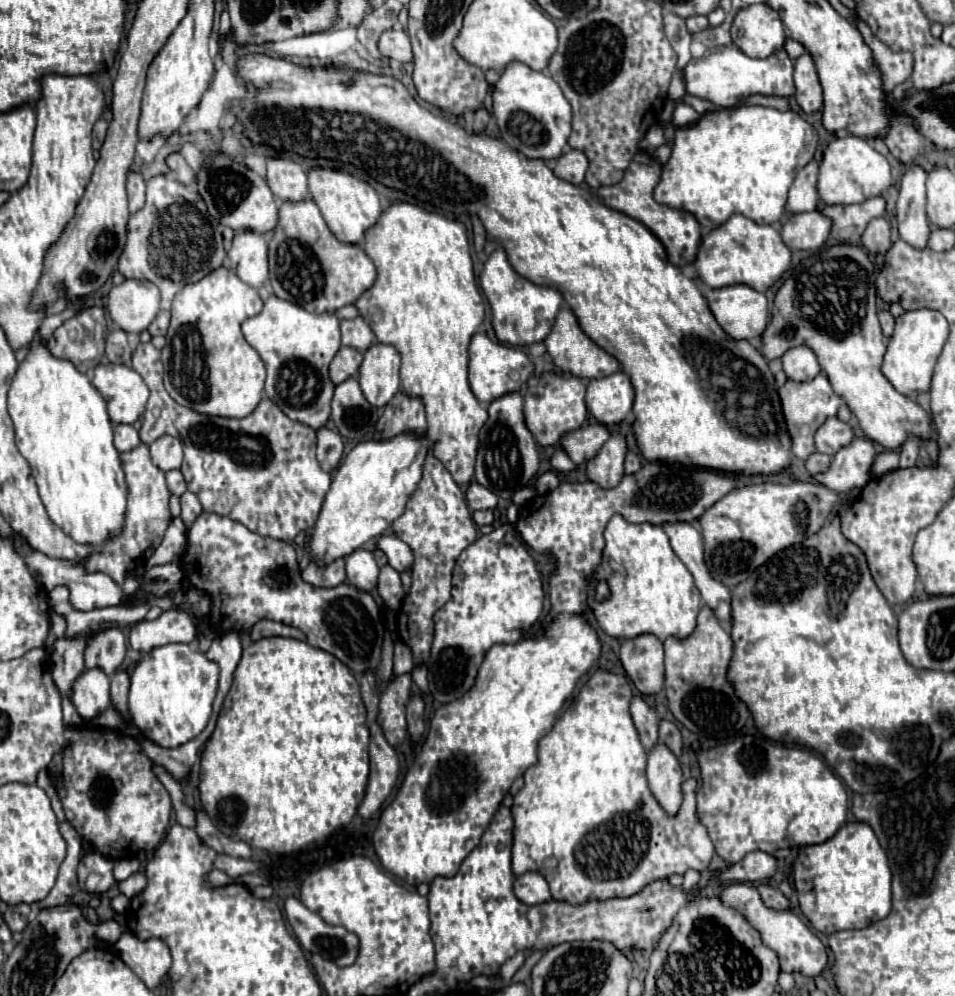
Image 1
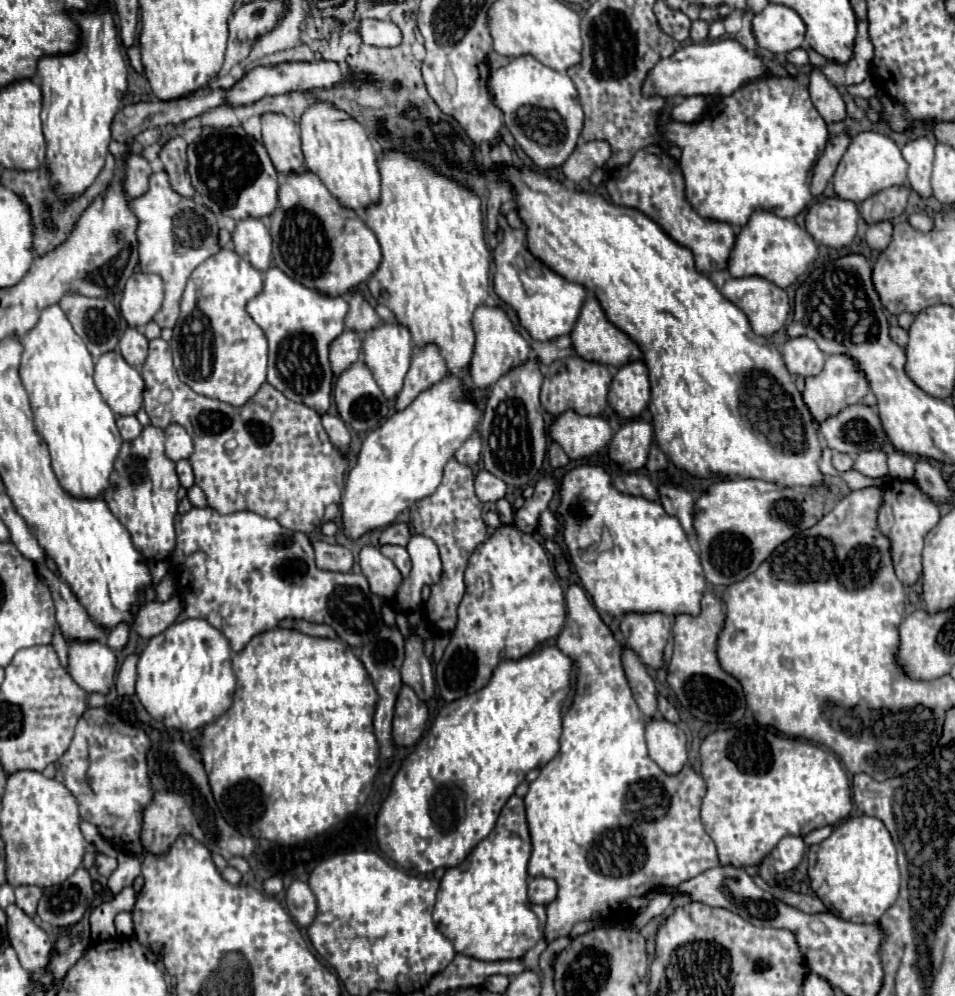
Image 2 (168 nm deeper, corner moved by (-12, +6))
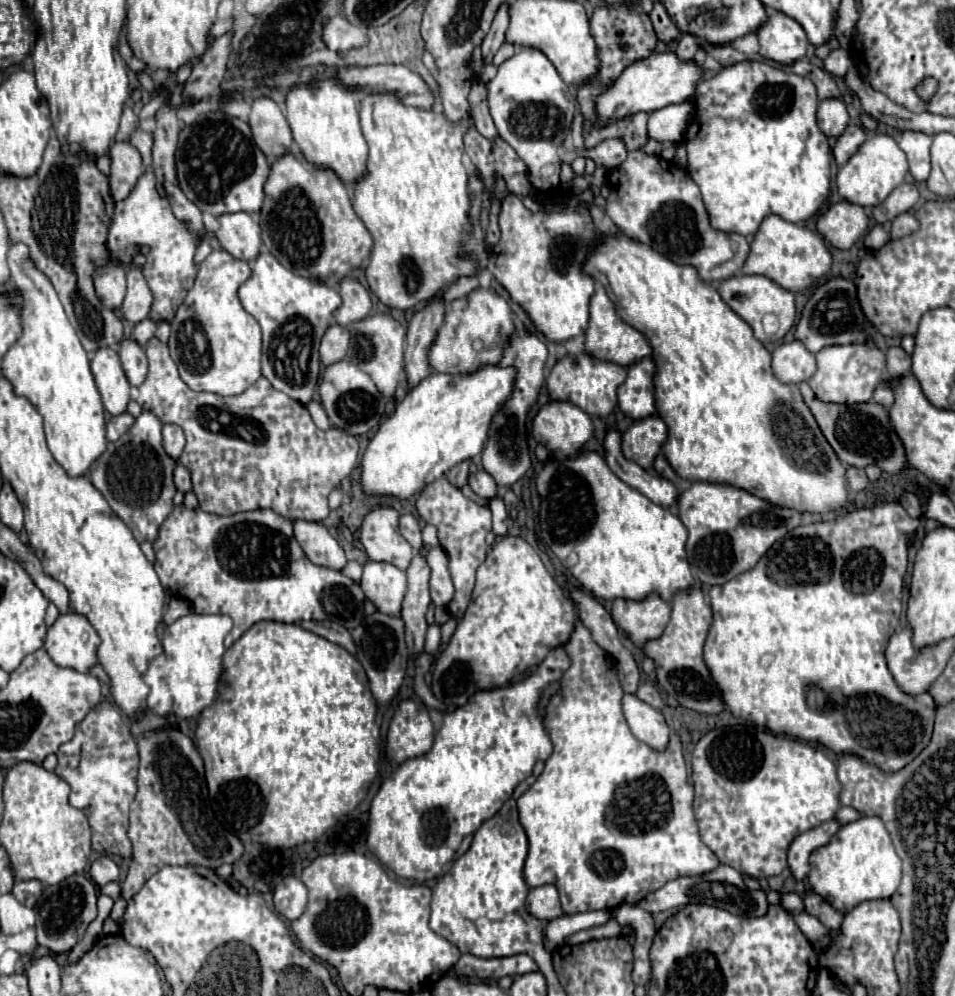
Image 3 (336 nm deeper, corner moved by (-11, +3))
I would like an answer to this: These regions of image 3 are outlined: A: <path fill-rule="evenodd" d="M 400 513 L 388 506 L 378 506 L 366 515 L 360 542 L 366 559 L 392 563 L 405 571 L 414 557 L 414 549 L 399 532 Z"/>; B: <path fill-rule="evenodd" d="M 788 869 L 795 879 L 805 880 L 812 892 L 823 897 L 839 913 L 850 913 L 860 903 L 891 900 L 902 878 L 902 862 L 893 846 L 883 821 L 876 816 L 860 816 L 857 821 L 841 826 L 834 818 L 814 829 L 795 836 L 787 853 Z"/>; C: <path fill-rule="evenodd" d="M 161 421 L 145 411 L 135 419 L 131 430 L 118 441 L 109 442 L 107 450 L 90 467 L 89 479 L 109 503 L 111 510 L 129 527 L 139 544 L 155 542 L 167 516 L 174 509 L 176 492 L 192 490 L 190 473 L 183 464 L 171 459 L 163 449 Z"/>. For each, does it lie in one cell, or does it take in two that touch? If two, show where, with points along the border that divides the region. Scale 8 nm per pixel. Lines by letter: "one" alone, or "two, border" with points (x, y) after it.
A: one
B: two, border (840, 827), (825, 843), (817, 846), (809, 854), (809, 869), (805, 879)
C: two, border (177, 462), (173, 469), (173, 482), (177, 491)

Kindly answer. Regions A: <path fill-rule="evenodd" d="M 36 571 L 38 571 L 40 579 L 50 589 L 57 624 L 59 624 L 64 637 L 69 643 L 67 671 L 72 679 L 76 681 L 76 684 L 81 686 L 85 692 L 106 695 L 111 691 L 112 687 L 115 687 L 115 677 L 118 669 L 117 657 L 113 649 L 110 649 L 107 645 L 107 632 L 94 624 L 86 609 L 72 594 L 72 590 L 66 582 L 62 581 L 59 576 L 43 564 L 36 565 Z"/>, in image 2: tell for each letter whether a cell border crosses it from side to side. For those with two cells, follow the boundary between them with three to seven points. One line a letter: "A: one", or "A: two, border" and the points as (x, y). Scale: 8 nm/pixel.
A: two, border (105, 638), (72, 639), (68, 642)

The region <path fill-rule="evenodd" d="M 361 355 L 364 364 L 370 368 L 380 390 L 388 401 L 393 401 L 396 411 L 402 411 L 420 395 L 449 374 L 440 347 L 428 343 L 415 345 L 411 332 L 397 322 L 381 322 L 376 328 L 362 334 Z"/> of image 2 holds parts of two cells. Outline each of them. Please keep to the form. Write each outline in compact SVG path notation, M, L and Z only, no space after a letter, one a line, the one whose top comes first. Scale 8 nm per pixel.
M381 322L376 328L362 334L362 337L361 355L364 364L370 368L385 398L394 401L402 390L404 377L410 369L414 345L411 332L403 324Z
M414 344L410 369L404 377L403 388L393 401L396 411L406 409L420 392L442 380L449 374L448 369L437 344Z

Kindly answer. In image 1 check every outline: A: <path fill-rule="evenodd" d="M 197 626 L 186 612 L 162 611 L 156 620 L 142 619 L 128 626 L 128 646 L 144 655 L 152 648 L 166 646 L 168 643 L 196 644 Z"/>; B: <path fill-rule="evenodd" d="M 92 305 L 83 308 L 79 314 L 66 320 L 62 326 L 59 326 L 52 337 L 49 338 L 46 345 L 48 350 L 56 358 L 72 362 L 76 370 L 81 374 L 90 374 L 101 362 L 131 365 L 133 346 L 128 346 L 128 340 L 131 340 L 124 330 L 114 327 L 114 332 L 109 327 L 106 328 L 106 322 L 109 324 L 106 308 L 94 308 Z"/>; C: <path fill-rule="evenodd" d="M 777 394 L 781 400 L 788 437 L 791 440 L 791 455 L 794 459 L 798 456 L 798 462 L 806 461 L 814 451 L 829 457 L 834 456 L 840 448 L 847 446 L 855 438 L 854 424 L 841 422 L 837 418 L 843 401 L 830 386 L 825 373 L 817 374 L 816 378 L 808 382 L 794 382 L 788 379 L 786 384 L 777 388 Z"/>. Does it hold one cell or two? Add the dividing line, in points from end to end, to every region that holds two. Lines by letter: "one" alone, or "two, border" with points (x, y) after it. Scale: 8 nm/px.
A: one
B: two, border (108, 329), (104, 336), (104, 359)
C: two, border (836, 417), (830, 417), (813, 434), (815, 450)

